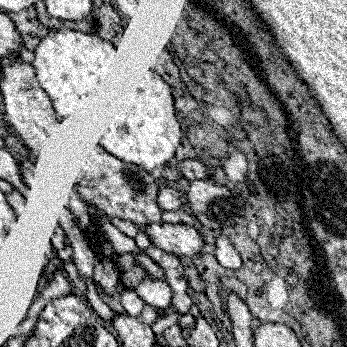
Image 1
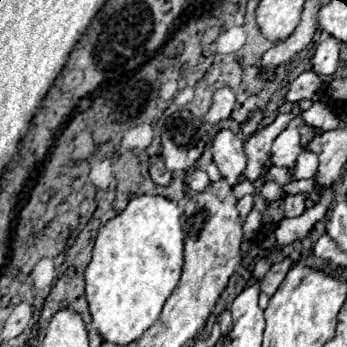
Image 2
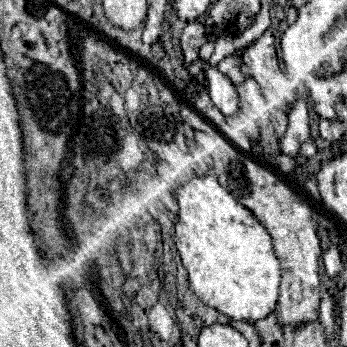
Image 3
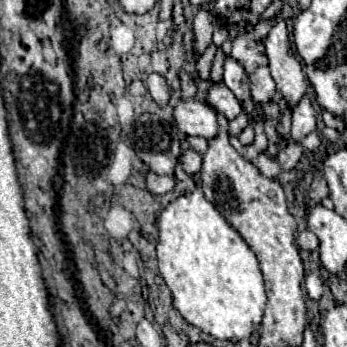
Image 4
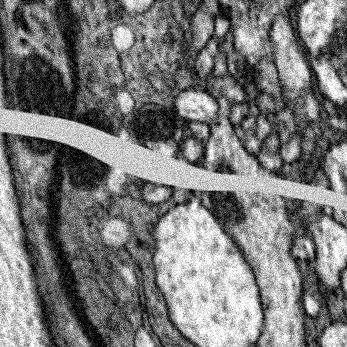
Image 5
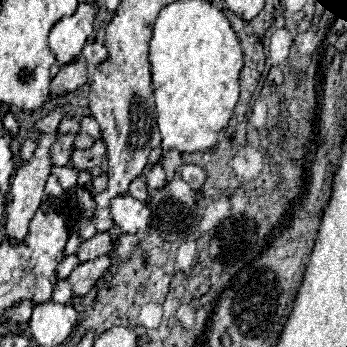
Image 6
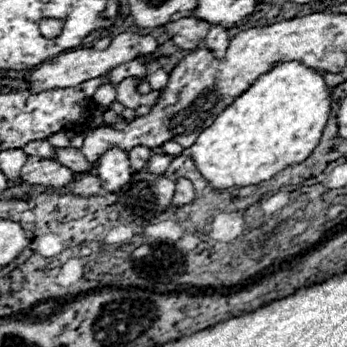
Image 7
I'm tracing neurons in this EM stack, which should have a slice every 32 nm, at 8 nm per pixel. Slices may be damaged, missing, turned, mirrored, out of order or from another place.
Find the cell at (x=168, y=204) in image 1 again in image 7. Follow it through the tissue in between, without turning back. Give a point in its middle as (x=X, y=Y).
(x=159, y=162)

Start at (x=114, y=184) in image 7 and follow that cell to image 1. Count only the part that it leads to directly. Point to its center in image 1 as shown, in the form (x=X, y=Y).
(x=182, y=240)

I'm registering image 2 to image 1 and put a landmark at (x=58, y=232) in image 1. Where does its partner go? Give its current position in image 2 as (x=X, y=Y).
(x=278, y=266)

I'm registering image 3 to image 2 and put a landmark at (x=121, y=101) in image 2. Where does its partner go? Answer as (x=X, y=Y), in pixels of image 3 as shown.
(x=95, y=143)

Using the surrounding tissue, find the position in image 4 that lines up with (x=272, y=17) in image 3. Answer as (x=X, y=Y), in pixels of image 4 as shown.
(x=284, y=3)

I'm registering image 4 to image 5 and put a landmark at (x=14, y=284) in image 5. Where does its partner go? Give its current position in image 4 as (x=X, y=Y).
(x=17, y=270)

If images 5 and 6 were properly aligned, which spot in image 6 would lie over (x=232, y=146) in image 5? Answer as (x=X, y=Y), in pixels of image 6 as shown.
(x=116, y=159)

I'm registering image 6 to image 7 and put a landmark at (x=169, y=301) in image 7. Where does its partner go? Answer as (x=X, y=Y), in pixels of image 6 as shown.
(x=270, y=257)

